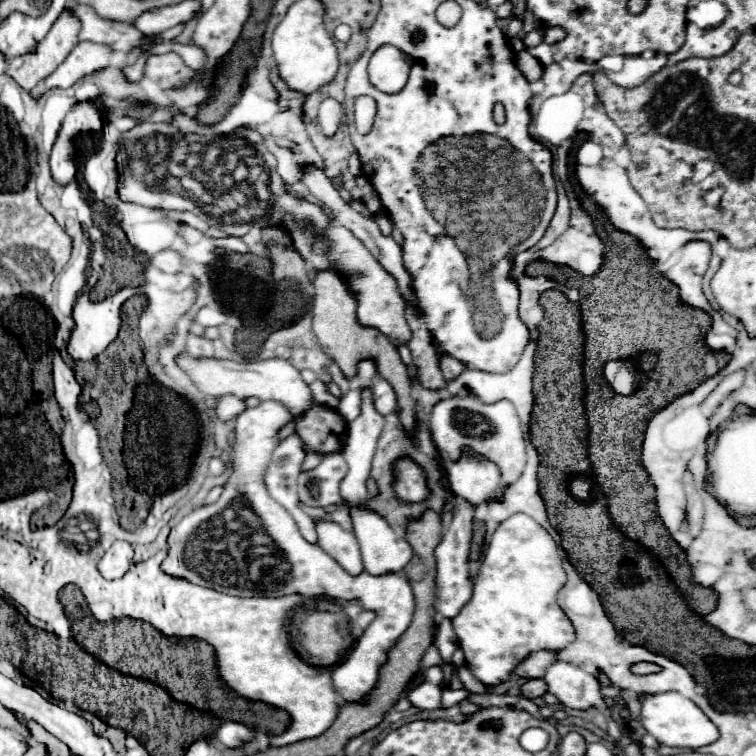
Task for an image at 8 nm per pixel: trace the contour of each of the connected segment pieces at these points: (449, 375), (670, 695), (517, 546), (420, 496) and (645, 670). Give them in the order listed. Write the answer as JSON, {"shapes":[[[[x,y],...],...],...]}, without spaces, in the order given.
{"shapes":[[[[442,357],[442,361],[440,361],[440,369],[442,369],[442,373],[444,373],[444,377],[446,377],[446,381],[452,381],[452,379],[456,379],[462,371],[464,371],[464,365],[460,363],[460,361],[456,361],[454,357]]],[[[666,691],[646,697],[642,703],[642,725],[660,745],[682,747],[682,749],[698,749],[710,745],[720,735],[716,725],[712,725],[710,717],[694,701],[682,697],[676,691]]],[[[512,515],[500,523],[484,549],[482,569],[474,579],[474,595],[452,619],[466,665],[480,683],[500,685],[510,679],[516,665],[520,665],[528,653],[536,653],[540,649],[556,651],[574,643],[576,629],[572,629],[572,621],[568,621],[564,609],[556,605],[556,593],[564,587],[566,579],[568,577],[560,559],[560,545],[540,523],[528,515]]],[[[402,455],[394,461],[392,475],[394,475],[392,491],[400,503],[410,505],[430,497],[430,487],[424,469],[408,455]]],[[[640,661],[640,663],[632,663],[632,673],[636,675],[648,675],[648,673],[658,673],[660,665],[652,663],[652,661]]]]}

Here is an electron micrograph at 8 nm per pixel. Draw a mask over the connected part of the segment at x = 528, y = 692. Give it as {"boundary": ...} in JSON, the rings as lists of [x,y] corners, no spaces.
{"boundary":[[[530,679],[526,685],[522,685],[522,695],[528,699],[542,697],[548,691],[548,685],[544,685],[542,679]]]}

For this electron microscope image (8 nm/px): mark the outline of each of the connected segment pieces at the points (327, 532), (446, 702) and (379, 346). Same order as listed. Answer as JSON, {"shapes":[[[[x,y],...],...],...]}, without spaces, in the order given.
{"shapes":[[[[330,521],[318,523],[316,531],[318,531],[320,547],[330,557],[334,557],[344,571],[348,571],[352,575],[364,571],[364,561],[360,557],[360,547],[358,547],[358,541],[352,533],[340,529],[336,523],[330,523]]],[[[446,689],[442,693],[442,707],[452,707],[452,705],[458,705],[460,701],[468,699],[470,697],[470,691],[466,689],[460,689],[460,691],[452,691],[452,689]]],[[[332,269],[316,271],[316,277],[312,281],[312,285],[314,285],[312,329],[318,337],[318,343],[324,349],[324,353],[328,353],[340,365],[340,369],[346,377],[352,377],[356,373],[356,361],[358,359],[362,359],[362,357],[376,359],[380,377],[384,377],[396,389],[398,413],[400,413],[402,425],[406,429],[412,429],[414,423],[416,423],[416,415],[414,415],[414,401],[410,397],[410,385],[412,383],[410,383],[406,365],[402,363],[402,359],[398,355],[398,349],[390,343],[388,337],[384,337],[384,333],[376,333],[376,329],[372,329],[372,327],[364,329],[364,325],[360,325],[356,321],[356,297],[348,289],[346,281],[348,279],[342,273],[336,275]]]]}

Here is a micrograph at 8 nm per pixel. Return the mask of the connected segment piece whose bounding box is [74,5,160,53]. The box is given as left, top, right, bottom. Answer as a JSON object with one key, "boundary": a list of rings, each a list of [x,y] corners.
{"boundary":[[[74,5],[74,13],[82,21],[82,29],[78,35],[80,41],[92,41],[92,43],[108,45],[112,51],[120,49],[124,53],[130,53],[132,47],[142,47],[146,43],[160,41],[158,35],[148,37],[148,41],[144,41],[144,37],[140,37],[140,33],[136,33],[136,29],[132,29],[130,23],[118,23],[118,21],[102,19],[102,17],[94,15],[94,9],[90,9],[86,5]]]}

